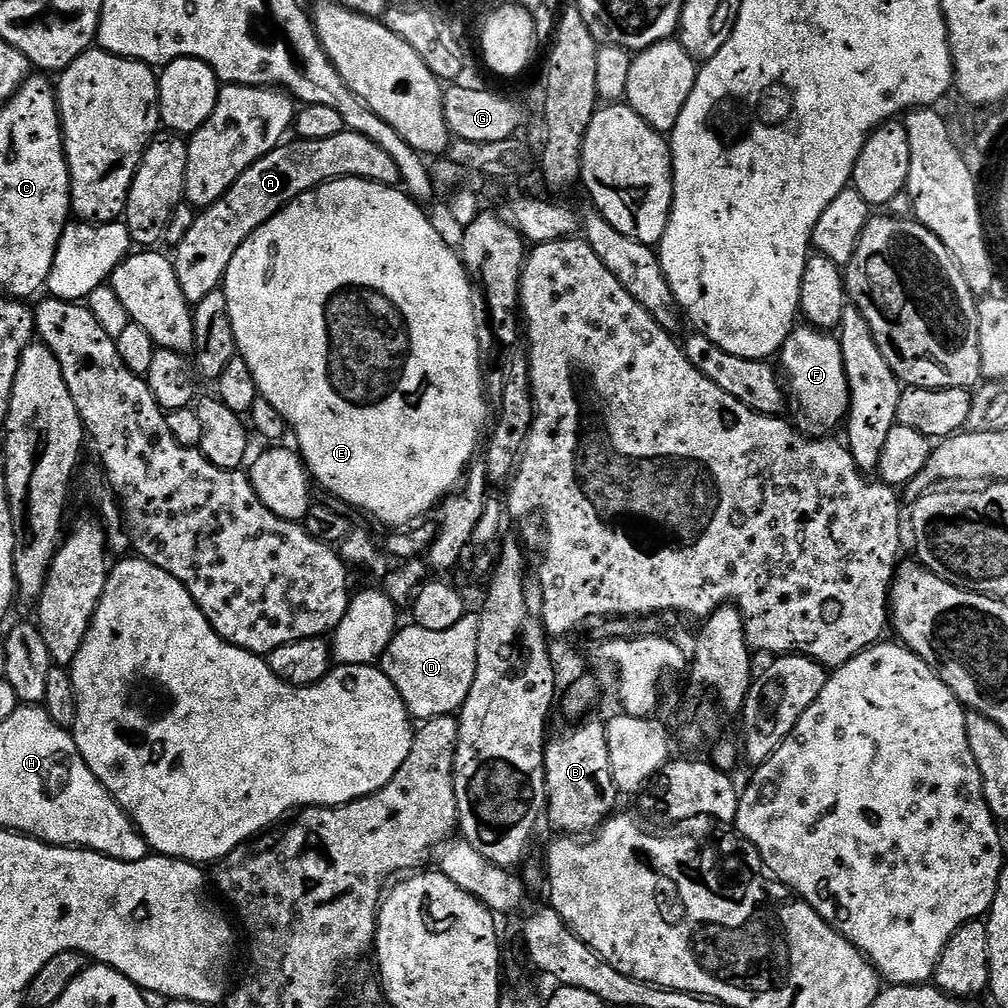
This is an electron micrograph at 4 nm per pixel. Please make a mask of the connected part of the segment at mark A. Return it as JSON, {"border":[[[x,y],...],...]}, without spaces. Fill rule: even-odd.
{"border":[[[345,130],[330,138],[296,138],[293,141],[293,144],[281,143],[280,147],[270,150],[270,154],[255,160],[236,179],[234,186],[230,186],[230,190],[218,198],[218,202],[197,215],[194,226],[186,230],[186,238],[175,245],[178,286],[182,288],[189,305],[202,302],[206,294],[217,291],[223,285],[230,258],[234,258],[238,246],[242,246],[242,242],[246,242],[246,238],[252,236],[258,226],[310,189],[330,180],[343,180],[350,176],[359,180],[373,180],[376,184],[400,184],[394,158],[390,158],[390,154],[386,154],[378,142],[370,142],[370,138],[362,138],[362,134]]]}

